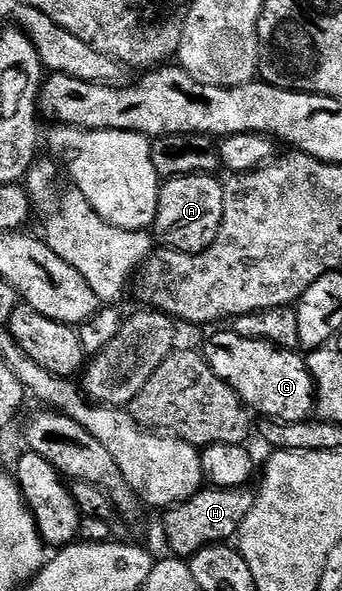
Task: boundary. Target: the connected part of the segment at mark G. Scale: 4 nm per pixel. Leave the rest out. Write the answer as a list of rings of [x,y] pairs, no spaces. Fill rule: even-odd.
[[[226,331],[211,335],[204,356],[220,379],[232,386],[238,398],[255,414],[263,413],[263,418],[288,423],[308,421],[315,416],[314,377],[301,352],[285,349],[271,341],[244,339],[244,335]]]

